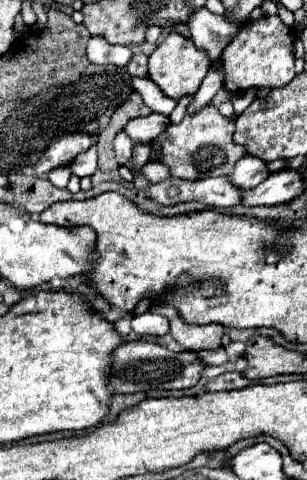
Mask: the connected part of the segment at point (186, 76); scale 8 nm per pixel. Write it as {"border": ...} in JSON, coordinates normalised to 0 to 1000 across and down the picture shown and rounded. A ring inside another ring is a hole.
{"border":[[[547,71],[482,129],[482,163],[528,188],[528,196],[560,208],[638,196],[678,146],[684,138],[671,138],[671,113],[658,113],[658,104],[645,104],[619,79],[599,79],[586,71]]]}

